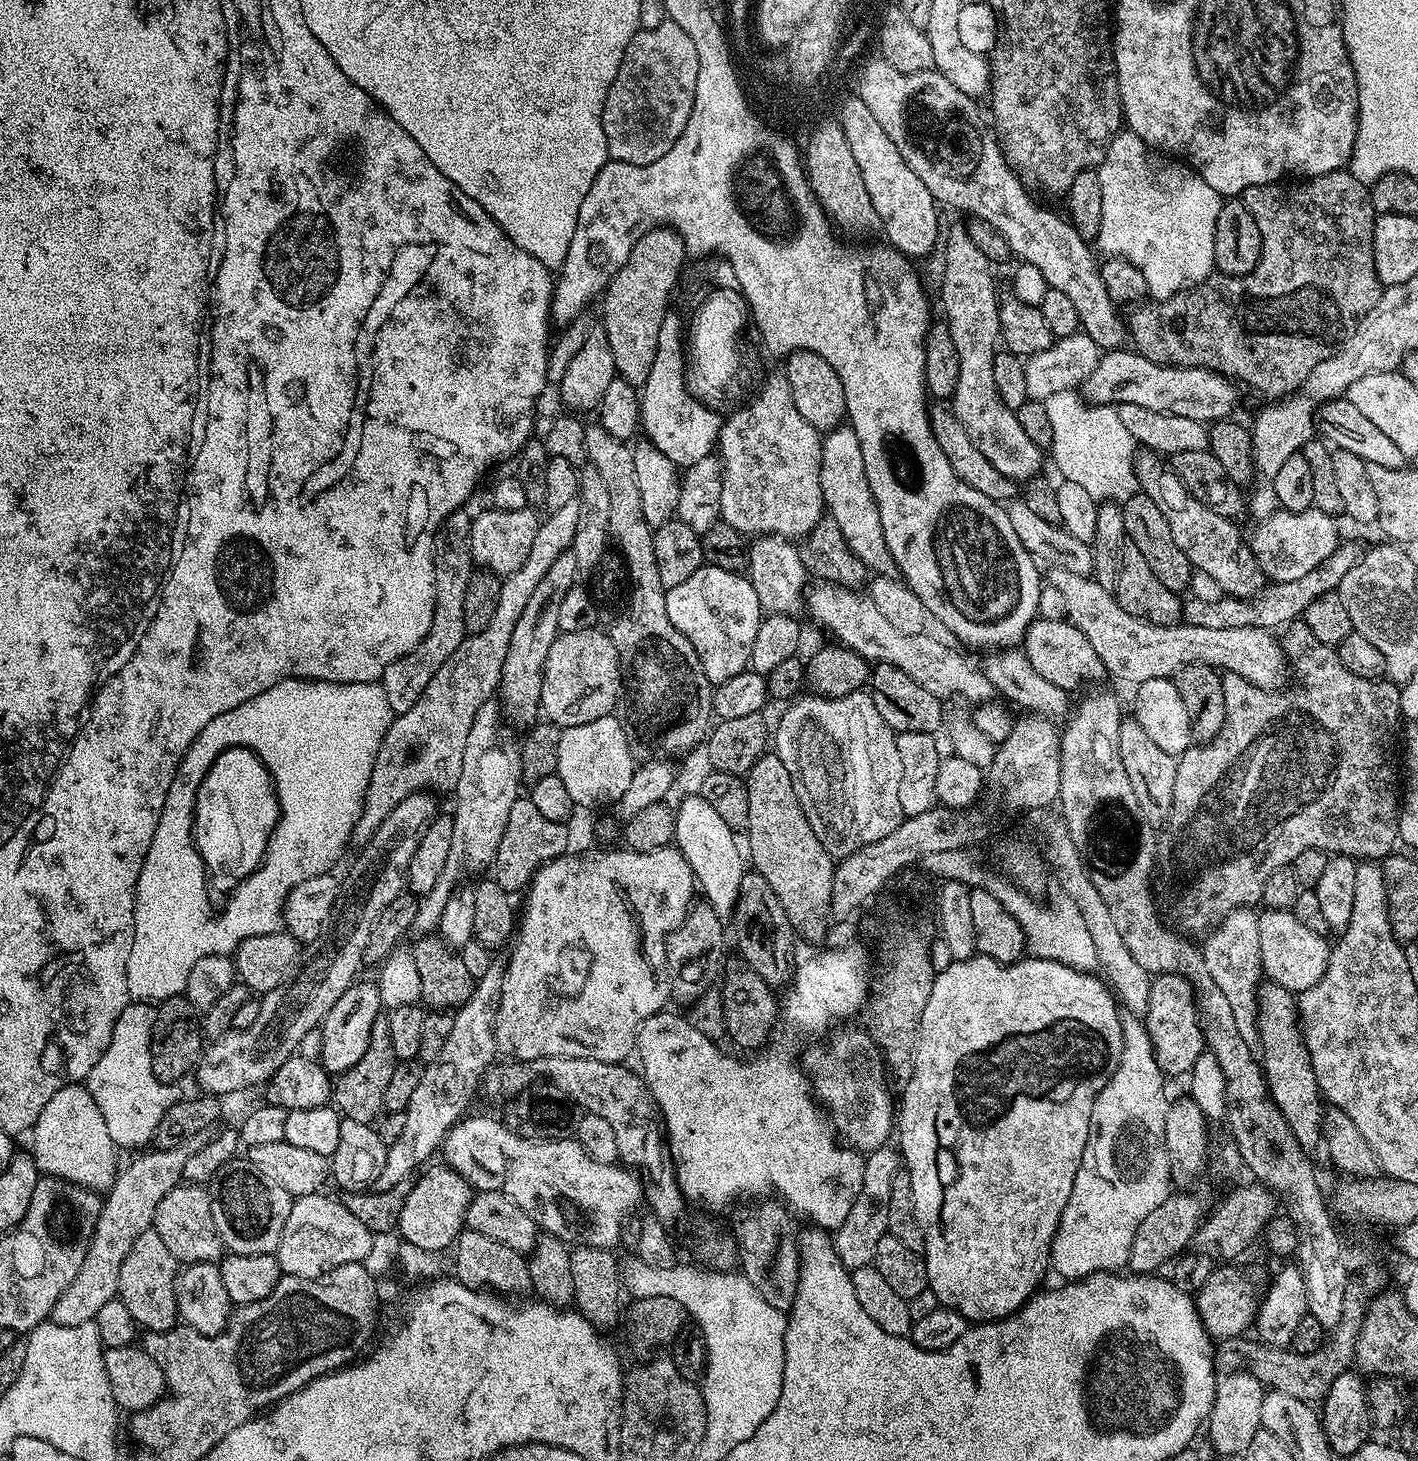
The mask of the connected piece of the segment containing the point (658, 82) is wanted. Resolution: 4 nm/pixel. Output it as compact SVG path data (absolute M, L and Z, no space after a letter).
M664 20L662 26L641 28L630 38L622 54L622 66L618 66L618 75L610 82L606 102L602 106L602 130L606 134L608 155L618 162L634 166L646 166L658 162L674 142L686 130L690 110L694 110L694 90L698 86L698 46L690 39L690 34L682 30L673 20Z

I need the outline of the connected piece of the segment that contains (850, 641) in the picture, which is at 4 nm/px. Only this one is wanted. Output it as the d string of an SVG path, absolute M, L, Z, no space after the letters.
M817 583L806 596L806 610L822 626L828 628L843 647L854 649L871 663L892 664L910 675L924 690L941 700L960 696L972 706L991 701L997 690L979 667L970 664L965 656L933 633L901 634L879 612L874 602L855 589L840 584Z

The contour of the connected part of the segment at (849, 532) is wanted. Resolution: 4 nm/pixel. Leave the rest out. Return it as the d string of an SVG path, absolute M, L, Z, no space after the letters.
M841 426L827 433L821 439L822 446L822 498L827 515L838 522L838 530L846 537L846 544L859 560L868 567L869 573L877 576L896 576L896 563L890 554L890 546L886 546L886 538L882 530L882 517L878 514L878 502L870 492L870 482L866 480L866 462L862 459L862 445L858 443L858 434L850 426Z

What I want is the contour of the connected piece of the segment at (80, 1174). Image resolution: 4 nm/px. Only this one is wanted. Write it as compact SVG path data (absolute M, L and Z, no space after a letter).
M83 1083L66 1084L38 1114L36 1125L30 1130L30 1151L45 1176L57 1176L71 1184L88 1188L91 1192L107 1193L118 1175L116 1143L106 1130L98 1102L90 1098L90 1090Z

